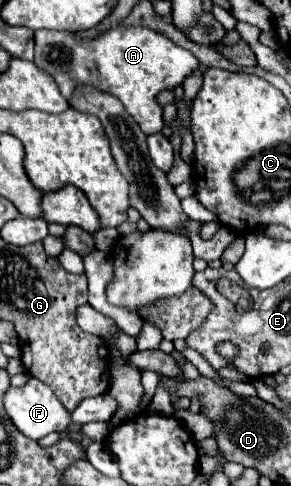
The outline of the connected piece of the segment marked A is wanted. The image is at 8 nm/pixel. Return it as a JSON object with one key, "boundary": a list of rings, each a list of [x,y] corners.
{"boundary":[[[119,26],[95,38],[79,38],[77,32],[37,30],[33,62],[57,82],[67,100],[79,84],[93,84],[93,88],[113,94],[145,134],[155,134],[163,128],[163,110],[155,102],[155,96],[165,88],[181,84],[199,64],[191,52],[175,46],[167,36],[147,26]]]}

